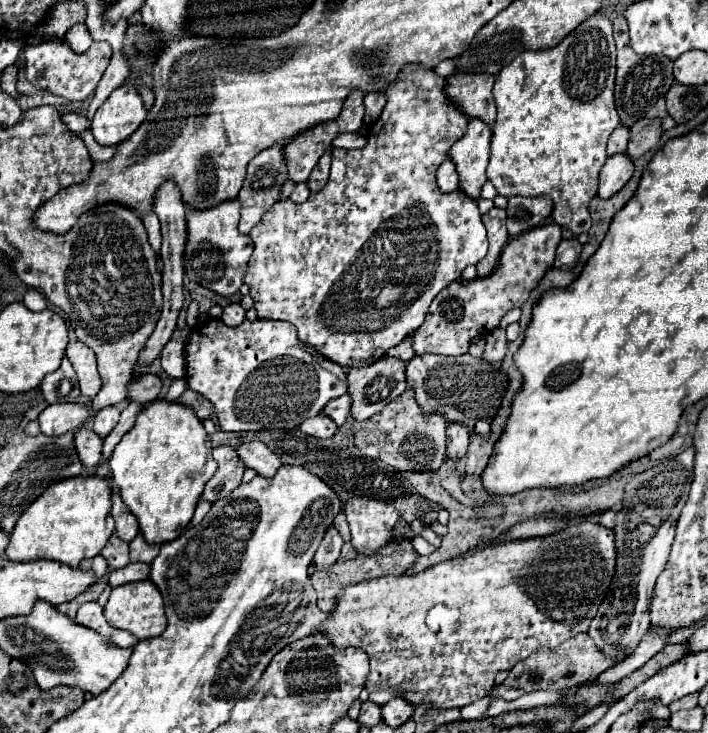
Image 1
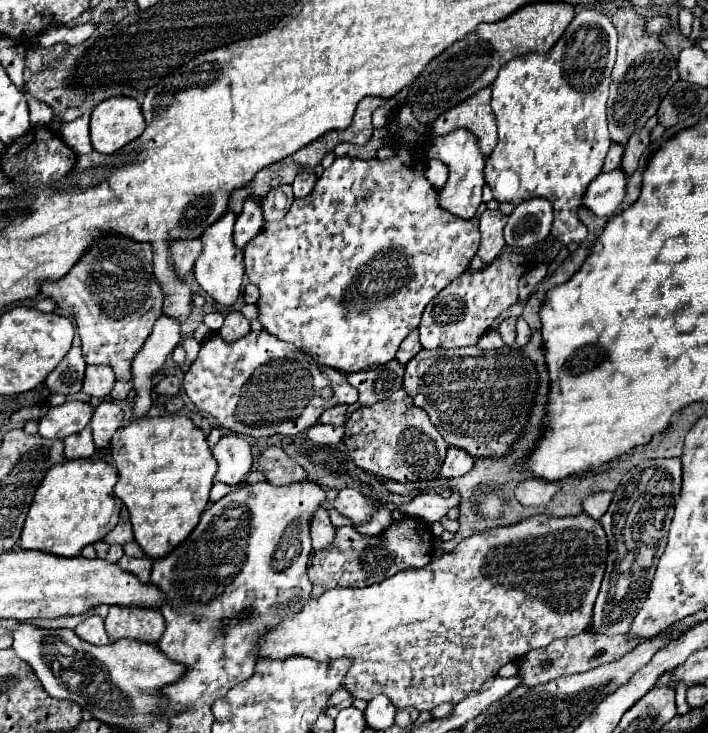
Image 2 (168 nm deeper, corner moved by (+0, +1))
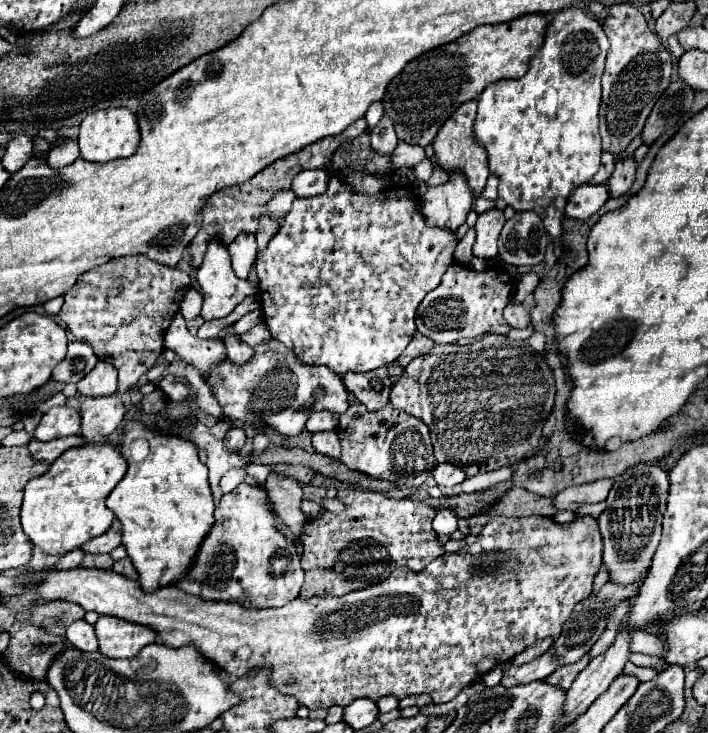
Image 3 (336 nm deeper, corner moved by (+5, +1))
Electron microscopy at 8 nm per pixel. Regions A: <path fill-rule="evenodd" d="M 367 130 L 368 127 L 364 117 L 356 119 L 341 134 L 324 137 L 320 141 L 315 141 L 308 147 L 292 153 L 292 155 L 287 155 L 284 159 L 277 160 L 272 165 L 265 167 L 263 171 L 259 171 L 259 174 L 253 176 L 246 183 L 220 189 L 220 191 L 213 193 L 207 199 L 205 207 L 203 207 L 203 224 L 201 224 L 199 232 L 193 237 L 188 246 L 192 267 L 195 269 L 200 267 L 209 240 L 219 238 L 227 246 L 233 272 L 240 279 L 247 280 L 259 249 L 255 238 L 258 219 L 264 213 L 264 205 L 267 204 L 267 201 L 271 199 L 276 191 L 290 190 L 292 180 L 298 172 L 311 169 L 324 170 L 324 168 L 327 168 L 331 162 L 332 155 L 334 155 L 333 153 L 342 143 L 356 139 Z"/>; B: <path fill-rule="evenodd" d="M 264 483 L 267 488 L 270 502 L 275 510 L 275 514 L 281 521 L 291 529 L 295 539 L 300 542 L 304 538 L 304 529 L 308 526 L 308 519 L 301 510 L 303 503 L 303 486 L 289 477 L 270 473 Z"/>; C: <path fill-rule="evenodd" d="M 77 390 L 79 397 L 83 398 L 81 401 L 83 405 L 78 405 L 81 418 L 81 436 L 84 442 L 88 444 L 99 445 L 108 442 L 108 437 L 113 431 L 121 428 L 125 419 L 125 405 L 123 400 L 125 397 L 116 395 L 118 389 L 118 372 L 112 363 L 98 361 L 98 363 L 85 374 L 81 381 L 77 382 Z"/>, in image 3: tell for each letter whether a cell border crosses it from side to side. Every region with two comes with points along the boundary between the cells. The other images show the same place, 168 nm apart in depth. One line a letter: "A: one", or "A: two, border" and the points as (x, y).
A: two, border (254, 234), (248, 231), (241, 232), (226, 245)
B: one
C: two, border (115, 394), (99, 396), (83, 398)

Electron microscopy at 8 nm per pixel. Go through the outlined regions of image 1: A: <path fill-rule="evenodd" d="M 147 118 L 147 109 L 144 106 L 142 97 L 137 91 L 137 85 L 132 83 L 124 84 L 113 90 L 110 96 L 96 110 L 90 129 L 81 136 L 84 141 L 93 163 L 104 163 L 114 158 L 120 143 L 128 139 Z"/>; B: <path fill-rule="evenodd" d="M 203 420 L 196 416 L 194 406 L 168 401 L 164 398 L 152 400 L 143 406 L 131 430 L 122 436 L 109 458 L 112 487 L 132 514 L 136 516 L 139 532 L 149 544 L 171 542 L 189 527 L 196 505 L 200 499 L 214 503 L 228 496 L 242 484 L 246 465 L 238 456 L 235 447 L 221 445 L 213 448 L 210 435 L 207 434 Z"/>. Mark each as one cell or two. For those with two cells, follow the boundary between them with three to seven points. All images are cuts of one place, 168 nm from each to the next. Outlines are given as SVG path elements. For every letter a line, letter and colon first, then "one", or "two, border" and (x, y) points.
A: two, border (90, 128), (90, 133), (99, 143), (118, 145)
B: two, border (213, 448), (212, 456), (216, 468), (213, 476), (204, 485), (201, 498)

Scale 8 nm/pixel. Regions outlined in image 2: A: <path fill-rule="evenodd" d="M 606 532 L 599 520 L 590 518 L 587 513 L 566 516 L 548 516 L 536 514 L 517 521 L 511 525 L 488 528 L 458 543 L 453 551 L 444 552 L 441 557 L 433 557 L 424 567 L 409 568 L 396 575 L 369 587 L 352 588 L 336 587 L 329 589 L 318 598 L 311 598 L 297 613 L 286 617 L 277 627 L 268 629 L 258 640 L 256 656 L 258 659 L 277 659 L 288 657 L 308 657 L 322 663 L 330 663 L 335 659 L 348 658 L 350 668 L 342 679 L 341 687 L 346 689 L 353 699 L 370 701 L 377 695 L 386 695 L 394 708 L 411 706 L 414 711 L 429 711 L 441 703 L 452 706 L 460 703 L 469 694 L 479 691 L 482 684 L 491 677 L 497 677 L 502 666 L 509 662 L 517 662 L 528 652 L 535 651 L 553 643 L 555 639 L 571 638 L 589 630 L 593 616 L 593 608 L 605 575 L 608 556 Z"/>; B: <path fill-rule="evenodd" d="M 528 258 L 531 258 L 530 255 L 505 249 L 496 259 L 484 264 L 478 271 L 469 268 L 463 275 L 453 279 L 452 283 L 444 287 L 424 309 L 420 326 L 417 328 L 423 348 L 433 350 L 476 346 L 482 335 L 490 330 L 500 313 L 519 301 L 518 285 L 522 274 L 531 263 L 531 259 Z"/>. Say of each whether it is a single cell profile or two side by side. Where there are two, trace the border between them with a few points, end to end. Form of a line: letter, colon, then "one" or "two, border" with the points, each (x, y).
A: one
B: one

